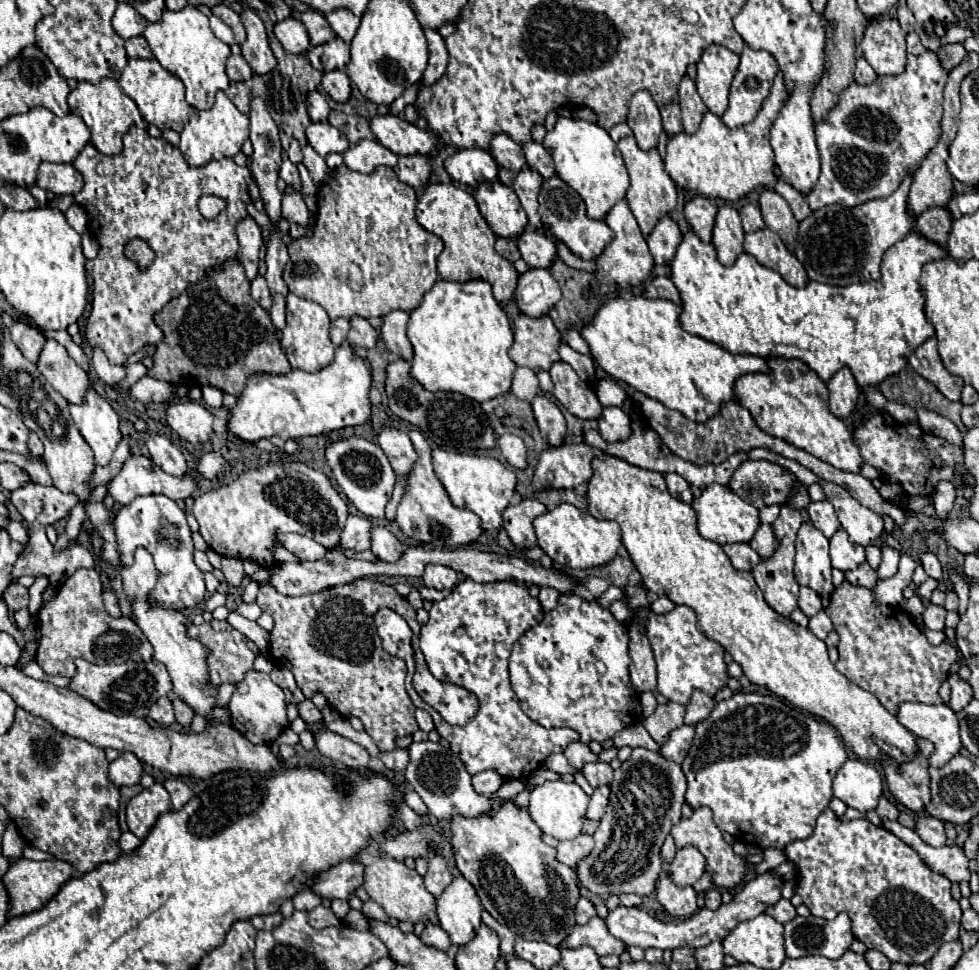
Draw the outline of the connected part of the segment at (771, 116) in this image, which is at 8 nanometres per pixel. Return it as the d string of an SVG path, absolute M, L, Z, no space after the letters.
M783 74L775 76L773 88L757 112L755 120L741 128L727 128L719 116L709 110L703 114L703 122L695 134L673 134L667 142L665 152L665 172L675 180L677 186L687 190L697 190L707 198L721 198L727 202L743 198L757 186L773 188L773 150L769 146L769 128L787 98L783 88Z

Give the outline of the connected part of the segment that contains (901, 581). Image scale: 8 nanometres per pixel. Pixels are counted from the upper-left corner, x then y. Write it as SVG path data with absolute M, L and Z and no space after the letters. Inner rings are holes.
M903 554L901 562L899 562L899 572L895 576L891 576L889 580L883 580L875 586L875 600L883 606L903 606L905 598L903 598L903 588L911 582L913 570L917 568L917 562L909 556Z

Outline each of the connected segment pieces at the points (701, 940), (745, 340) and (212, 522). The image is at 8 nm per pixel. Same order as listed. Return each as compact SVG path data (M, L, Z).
M765 872L757 878L753 878L751 882L747 882L729 904L721 904L715 912L709 908L701 908L699 912L695 912L693 916L685 918L685 920L677 920L677 922L661 922L653 916L649 916L647 912L639 910L639 908L627 908L627 906L617 906L613 912L609 912L605 916L605 924L607 930L619 938L621 942L625 942L627 946L639 946L639 948L679 948L679 946L689 946L689 948L701 948L707 946L713 940L723 940L725 936L729 936L733 932L733 928L739 922L751 920L759 914L765 912L765 908L769 904L775 904L781 898L781 878L773 872Z
M693 230L685 232L683 234L683 242L679 244L677 248L677 254L673 256L673 260L669 262L669 268L671 268L671 280L681 296L681 316L679 316L679 322L681 322L681 328L687 330L689 334L697 334L705 340L711 340L715 344L719 344L721 348L729 350L731 354L751 354L751 356L785 356L785 358L799 358L803 360L811 370L817 372L817 376L827 382L839 368L843 366L849 366L857 384L859 386L877 386L881 384L881 380L885 380L887 376L891 374L897 374L909 360L911 352L915 352L917 346L921 346L927 338L931 338L935 334L935 328L927 322L927 316L925 316L925 292L921 288L921 268L927 264L927 262L933 262L933 260L943 260L947 256L947 250L939 244L935 244L933 240L927 240L925 236L921 236L919 232L911 230L907 238L903 238L901 242L893 244L885 256L883 256L883 262L881 262L881 280L871 280L871 282L861 282L861 284L851 284L851 286L831 286L831 284L821 284L821 282L809 282L805 288L795 288L791 284L787 284L779 272L759 264L751 254L741 254L733 266L723 266L719 260L717 260L717 252L715 252L715 246L709 242L701 242Z
M289 462L247 470L235 482L201 494L195 498L193 516L199 522L203 540L217 554L241 560L251 558L269 568L275 564L273 554L267 552L273 546L275 530L313 536L315 542L331 550L339 544L349 512L347 502L323 472L317 472L301 462Z

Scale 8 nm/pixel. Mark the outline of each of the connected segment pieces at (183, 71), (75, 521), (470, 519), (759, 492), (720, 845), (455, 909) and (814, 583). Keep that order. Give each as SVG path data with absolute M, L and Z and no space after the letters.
M185 6L179 12L163 12L163 18L157 22L151 22L143 34L159 60L159 64L175 74L187 88L185 100L197 108L197 110L207 110L215 102L217 90L227 90L229 88L229 78L225 74L225 62L231 56L231 50L225 42L215 38L209 18L199 12L193 6Z
M77 504L77 506L71 510L71 514L69 514L69 522L67 522L63 534L61 534L61 536L57 538L57 542L55 542L55 550L63 550L63 548L67 548L69 542L77 538L79 530L81 530L81 524L83 524L85 520L87 520L87 514L83 512L83 506Z
M411 430L409 438L419 454L419 460L415 462L415 468L407 476L409 488L397 508L397 522L399 522L401 530L409 538L425 542L425 544L433 544L435 548L457 548L457 546L467 546L467 544L475 542L483 534L481 518L477 514L473 514L471 510L461 510L451 504L447 490L443 488L443 484L437 480L437 476L433 472L431 446L427 444L425 436L419 430Z
M745 460L733 474L729 488L755 508L787 502L795 490L795 476L769 460Z
M699 808L693 812L691 818L683 818L677 826L673 826L671 830L671 836L675 838L675 844L677 848L683 848L683 846L695 846L703 852L703 856L707 858L707 872L713 874L713 882L715 886L719 888L735 888L743 874L745 874L745 858L743 856L737 856L733 852L733 848L723 840L721 836L721 830L715 826L713 822L713 812L709 808Z
M455 878L445 892L437 898L437 920L439 926L449 934L453 946L469 944L481 924L479 898L475 888L463 878Z
M805 522L797 532L795 578L801 586L809 586L819 596L829 598L835 590L831 584L829 540L811 522Z

